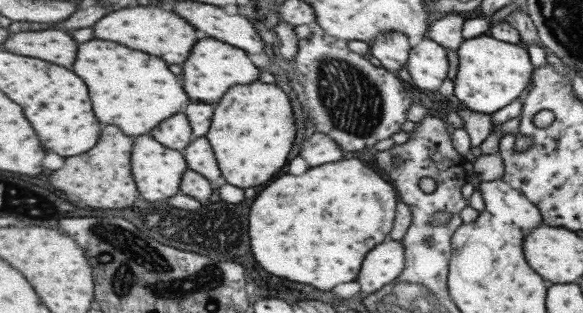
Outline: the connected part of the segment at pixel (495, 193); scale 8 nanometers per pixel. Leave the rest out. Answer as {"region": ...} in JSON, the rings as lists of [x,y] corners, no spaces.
{"region":[[[505,180],[482,182],[481,193],[487,201],[487,211],[493,215],[507,215],[509,219],[525,217],[525,229],[533,229],[544,223],[541,210],[521,191],[513,189]]]}

